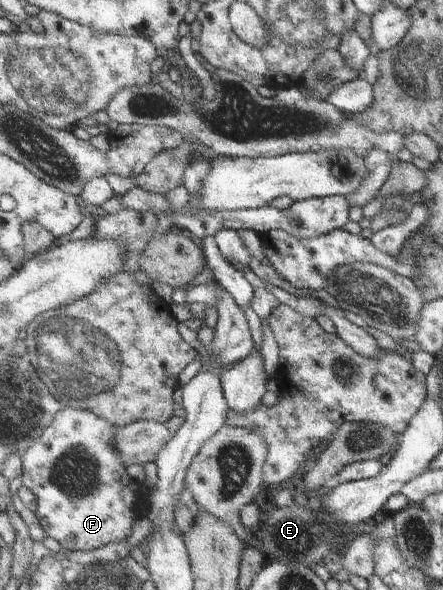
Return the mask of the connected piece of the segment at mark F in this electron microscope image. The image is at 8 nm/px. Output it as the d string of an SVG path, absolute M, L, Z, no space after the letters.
M64 408L41 437L20 455L22 485L36 495L40 525L45 535L56 539L66 551L92 551L128 538L134 519L139 519L142 509L147 509L150 492L128 475L113 449L113 427L93 412Z

